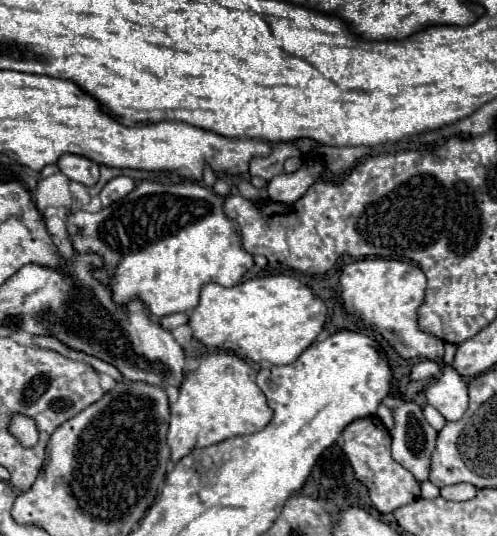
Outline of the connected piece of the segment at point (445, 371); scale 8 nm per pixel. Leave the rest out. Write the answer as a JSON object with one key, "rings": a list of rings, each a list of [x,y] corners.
{"rings":[[[448,343],[446,353],[444,353],[444,367],[442,367],[442,377],[428,387],[426,399],[432,407],[436,407],[446,421],[456,421],[464,415],[468,409],[468,387],[464,379],[450,367],[452,357],[456,353],[456,345]]]}

